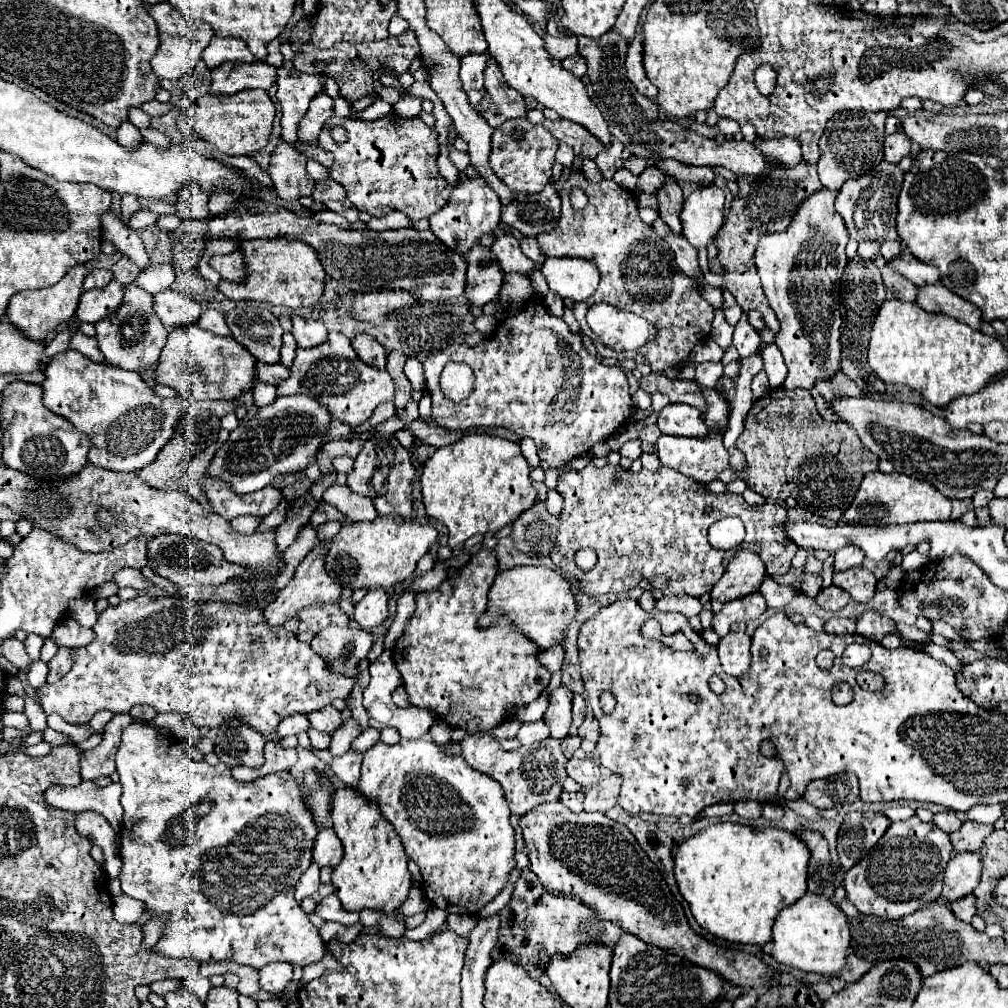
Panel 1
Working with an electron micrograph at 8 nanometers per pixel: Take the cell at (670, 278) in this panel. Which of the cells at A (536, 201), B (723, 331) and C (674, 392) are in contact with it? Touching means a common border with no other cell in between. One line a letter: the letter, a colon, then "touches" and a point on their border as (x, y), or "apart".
A: touches (559, 217)
B: touches (711, 322)
C: touches (657, 373)

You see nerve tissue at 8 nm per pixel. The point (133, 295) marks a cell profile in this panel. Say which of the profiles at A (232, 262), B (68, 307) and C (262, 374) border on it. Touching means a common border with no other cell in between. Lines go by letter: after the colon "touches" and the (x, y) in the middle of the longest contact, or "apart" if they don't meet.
A: apart
B: apart
C: apart

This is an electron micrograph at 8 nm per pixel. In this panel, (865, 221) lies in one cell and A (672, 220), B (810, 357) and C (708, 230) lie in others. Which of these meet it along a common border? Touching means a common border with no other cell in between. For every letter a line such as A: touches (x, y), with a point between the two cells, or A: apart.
A: apart
B: touches (840, 216)
C: apart

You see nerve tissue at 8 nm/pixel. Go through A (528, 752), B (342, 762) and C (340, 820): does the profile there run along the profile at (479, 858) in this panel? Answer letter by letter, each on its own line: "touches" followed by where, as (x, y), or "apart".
A: touches (490, 777)
B: touches (359, 771)
C: touches (386, 820)

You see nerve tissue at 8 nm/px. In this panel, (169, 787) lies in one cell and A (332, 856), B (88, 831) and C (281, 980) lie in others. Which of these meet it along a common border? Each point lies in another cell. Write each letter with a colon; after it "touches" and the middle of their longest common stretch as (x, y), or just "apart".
A: touches (314, 844)
B: touches (121, 867)
C: touches (276, 961)

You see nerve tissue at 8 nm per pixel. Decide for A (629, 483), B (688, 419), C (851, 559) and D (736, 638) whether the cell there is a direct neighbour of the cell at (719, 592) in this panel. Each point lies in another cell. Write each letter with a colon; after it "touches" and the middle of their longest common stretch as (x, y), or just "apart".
A: touches (760, 559)
B: apart
C: apart
D: apart

